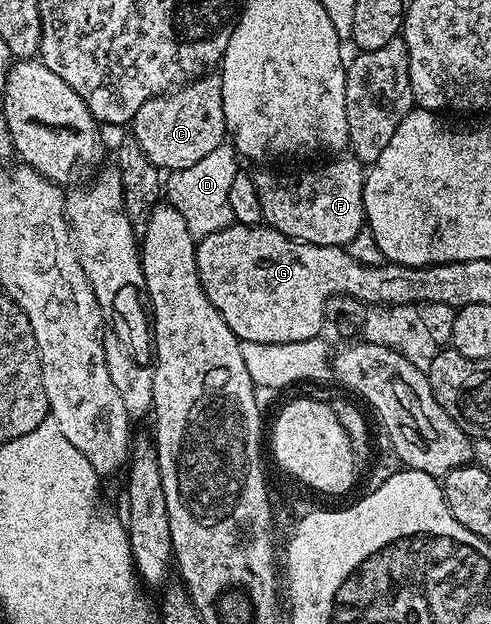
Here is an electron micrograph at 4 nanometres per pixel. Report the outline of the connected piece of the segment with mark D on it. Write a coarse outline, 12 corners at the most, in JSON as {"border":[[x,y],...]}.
{"border":[[222,144],[164,179],[194,239],[234,225],[239,155]]}

